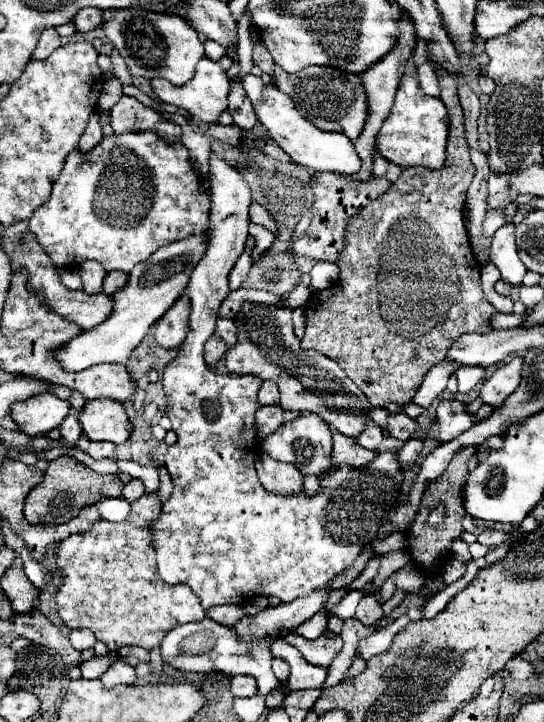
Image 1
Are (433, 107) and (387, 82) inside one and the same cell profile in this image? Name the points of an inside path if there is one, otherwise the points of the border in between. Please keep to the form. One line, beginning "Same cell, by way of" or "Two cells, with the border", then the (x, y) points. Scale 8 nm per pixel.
Two cells, with the border (375, 150), (378, 131), (381, 129), (383, 120), (386, 120), (386, 117), (392, 110), (406, 63), (412, 56)

